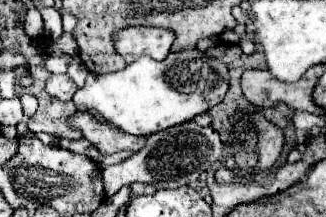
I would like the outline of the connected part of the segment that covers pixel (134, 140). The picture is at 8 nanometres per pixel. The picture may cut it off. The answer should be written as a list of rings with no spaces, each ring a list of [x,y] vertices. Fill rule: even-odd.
[[[76,112],[72,122],[82,130],[84,138],[94,144],[102,154],[112,154],[120,150],[138,152],[146,144],[144,136],[130,136],[108,120],[96,120],[88,112]]]

